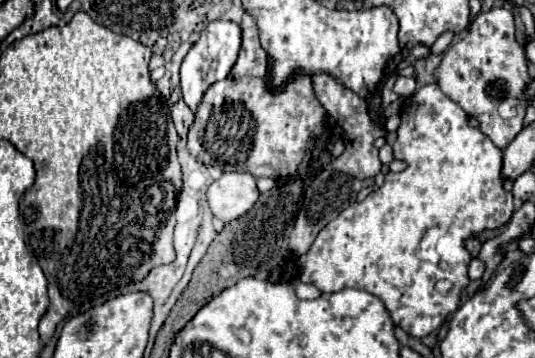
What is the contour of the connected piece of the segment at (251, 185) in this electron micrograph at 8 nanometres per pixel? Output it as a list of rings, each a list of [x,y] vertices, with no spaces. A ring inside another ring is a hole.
[[[232,171],[224,173],[218,181],[210,185],[208,203],[212,213],[228,223],[248,213],[258,201],[258,195],[260,193],[256,187],[256,177],[252,173]]]

